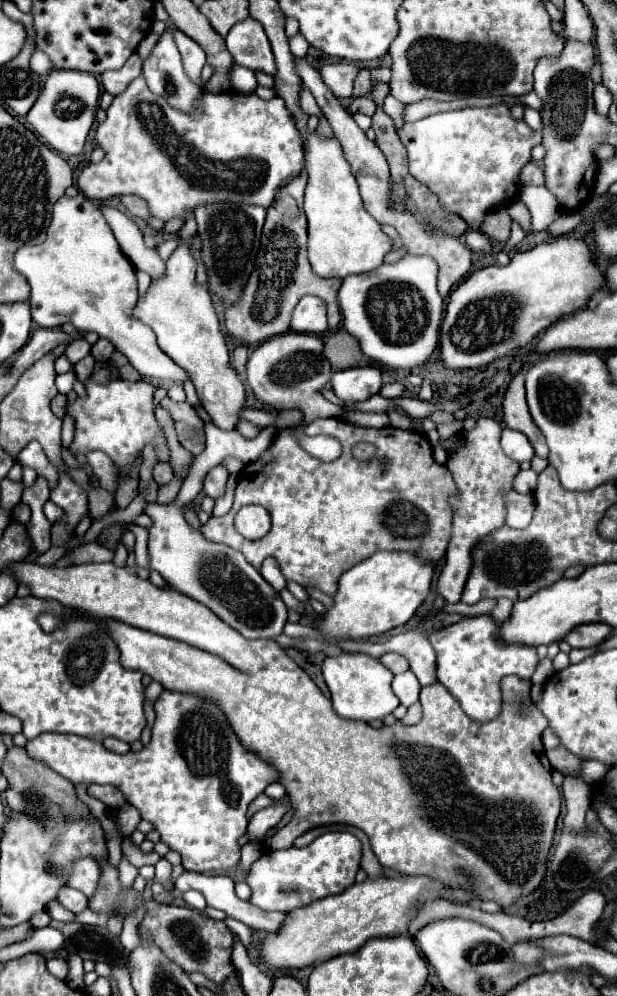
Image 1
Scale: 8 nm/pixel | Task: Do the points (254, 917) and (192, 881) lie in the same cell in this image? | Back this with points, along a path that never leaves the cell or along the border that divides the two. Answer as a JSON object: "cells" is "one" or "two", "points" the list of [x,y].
{"cells":"one","points":[[223,895]]}

